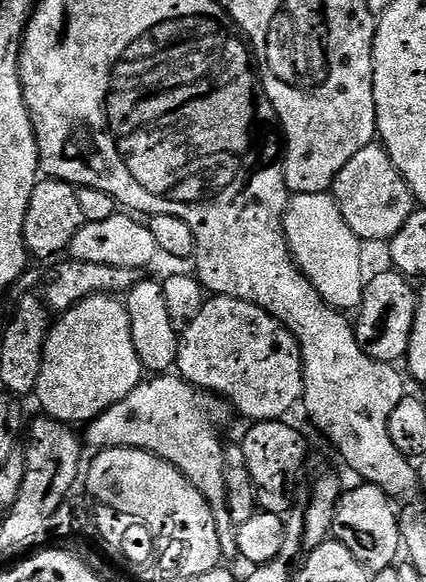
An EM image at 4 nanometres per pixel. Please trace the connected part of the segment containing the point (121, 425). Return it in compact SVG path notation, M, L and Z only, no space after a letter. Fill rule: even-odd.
M154 375L149 379L143 380L141 385L138 385L131 391L128 395L124 395L124 399L120 399L120 403L116 403L112 407L108 407L108 411L104 411L101 413L95 421L89 422L85 426L86 429L86 437L84 433L84 441L87 446L95 445L93 448L95 450L101 451L104 449L143 449L144 451L148 451L152 455L156 455L160 459L164 459L167 461L169 465L175 465L175 467L180 470L184 476L190 480L195 487L200 491L200 495L204 495L204 499L208 504L210 504L210 510L212 511L212 515L216 519L216 535L220 535L220 547L222 548L222 561L226 563L230 563L228 561L237 562L240 559L239 555L239 531L235 526L234 520L232 519L232 515L230 514L230 508L228 507L228 491L230 488L226 486L226 451L227 446L225 444L222 445L222 437L218 434L218 424L221 421L226 421L232 417L232 409L229 404L221 396L215 395L209 391L203 391L191 385L189 381L182 380L181 376L178 375Z

